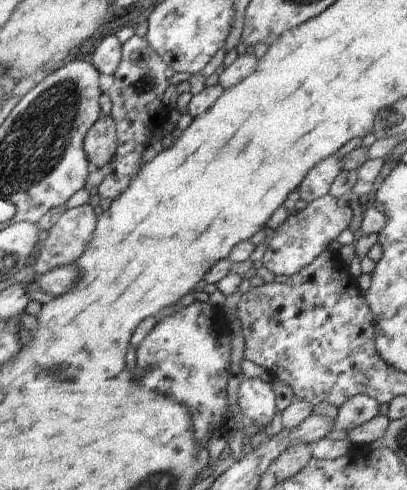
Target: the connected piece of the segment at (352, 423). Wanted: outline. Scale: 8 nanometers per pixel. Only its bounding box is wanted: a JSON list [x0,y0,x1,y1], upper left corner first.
[330,394,378,437]

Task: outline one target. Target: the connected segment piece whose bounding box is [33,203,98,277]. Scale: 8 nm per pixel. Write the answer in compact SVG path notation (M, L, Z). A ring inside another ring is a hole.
M89 203L65 210L58 218L58 221L47 230L48 237L41 245L38 260L33 264L35 274L39 277L45 276L58 266L77 263L79 258L85 254L89 242L93 240L97 223L98 216L95 216L95 207L90 206Z

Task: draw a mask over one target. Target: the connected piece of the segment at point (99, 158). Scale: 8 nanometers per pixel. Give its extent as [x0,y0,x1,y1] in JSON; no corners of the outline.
[85,114,118,168]

